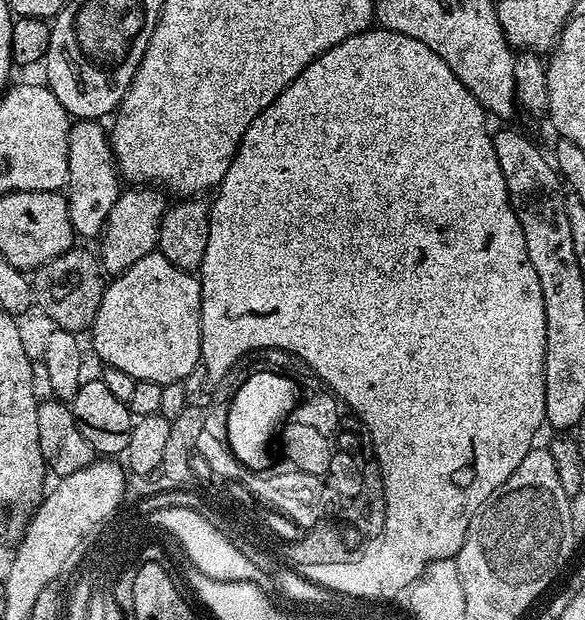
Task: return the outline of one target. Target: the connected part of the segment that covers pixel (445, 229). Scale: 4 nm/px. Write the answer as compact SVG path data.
M382 26L372 27L365 32L359 32L355 36L345 38L337 46L330 48L328 52L321 53L316 60L309 62L301 74L287 87L277 99L275 99L245 130L245 138L241 138L241 146L225 174L225 178L219 184L214 193L215 200L210 201L211 221L209 222L209 246L205 246L205 258L197 273L197 279L203 291L201 302L201 362L205 366L208 385L214 386L221 382L221 378L228 373L229 368L239 360L247 356L246 352L258 353L265 348L283 349L301 357L308 364L310 371L317 374L320 381L331 380L359 412L363 412L363 420L370 425L371 432L375 435L375 445L378 445L378 454L383 459L383 472L387 472L387 532L371 544L371 552L363 556L357 564L350 563L342 566L337 562L328 562L327 572L319 572L319 585L333 592L359 590L360 594L367 596L384 596L389 590L399 588L401 580L419 561L428 556L447 556L448 551L460 551L465 542L465 530L469 530L469 522L473 522L473 514L498 490L521 466L521 458L529 454L529 450L536 443L535 435L539 427L544 427L547 415L545 414L545 306L541 298L541 282L537 282L537 270L533 270L533 262L529 262L529 250L525 250L525 234L521 222L517 222L517 214L509 202L509 194L505 186L505 178L501 174L501 162L497 162L497 150L493 150L491 141L492 133L487 132L486 120L488 113L473 98L473 94L445 66L445 62L425 42L417 38L409 38L400 32L390 32Z

